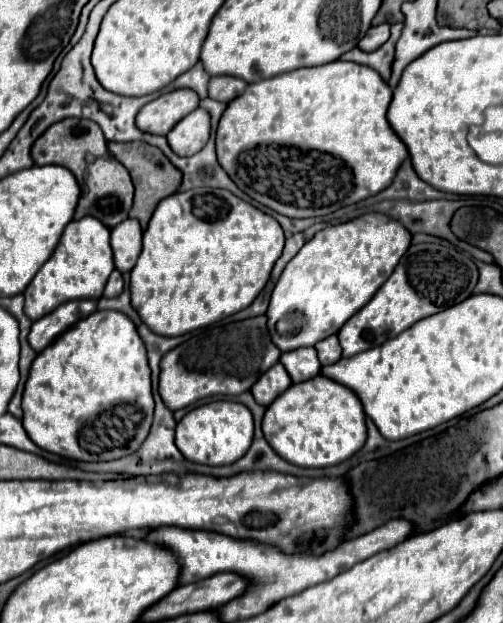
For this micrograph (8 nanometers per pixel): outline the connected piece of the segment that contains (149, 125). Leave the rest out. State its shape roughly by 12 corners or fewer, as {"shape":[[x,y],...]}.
{"shape":[[173,90],[145,104],[137,128],[165,136],[199,106],[193,90]]}

